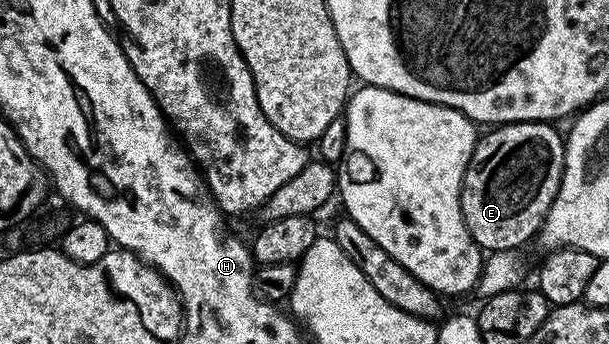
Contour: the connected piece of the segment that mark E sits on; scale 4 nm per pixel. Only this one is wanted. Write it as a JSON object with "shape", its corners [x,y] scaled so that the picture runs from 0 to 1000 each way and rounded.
{"shape":[[[837,355],[816,363],[790,398],[775,433],[775,462],[755,538],[755,602],[772,686],[790,730],[852,727],[887,677],[887,654],[910,593],[910,570],[926,509],[926,416],[911,363],[898,355]]]}

